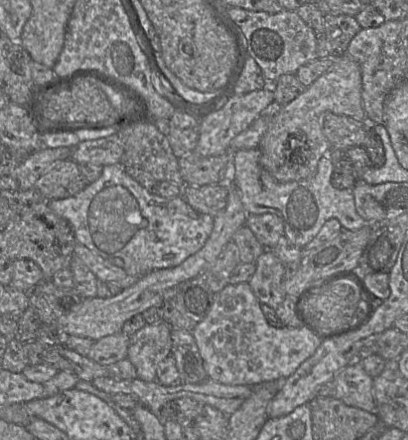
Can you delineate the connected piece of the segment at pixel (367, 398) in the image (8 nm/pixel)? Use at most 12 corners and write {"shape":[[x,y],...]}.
{"shape":[[355,360],[336,376],[335,398],[375,413],[373,378]]}

